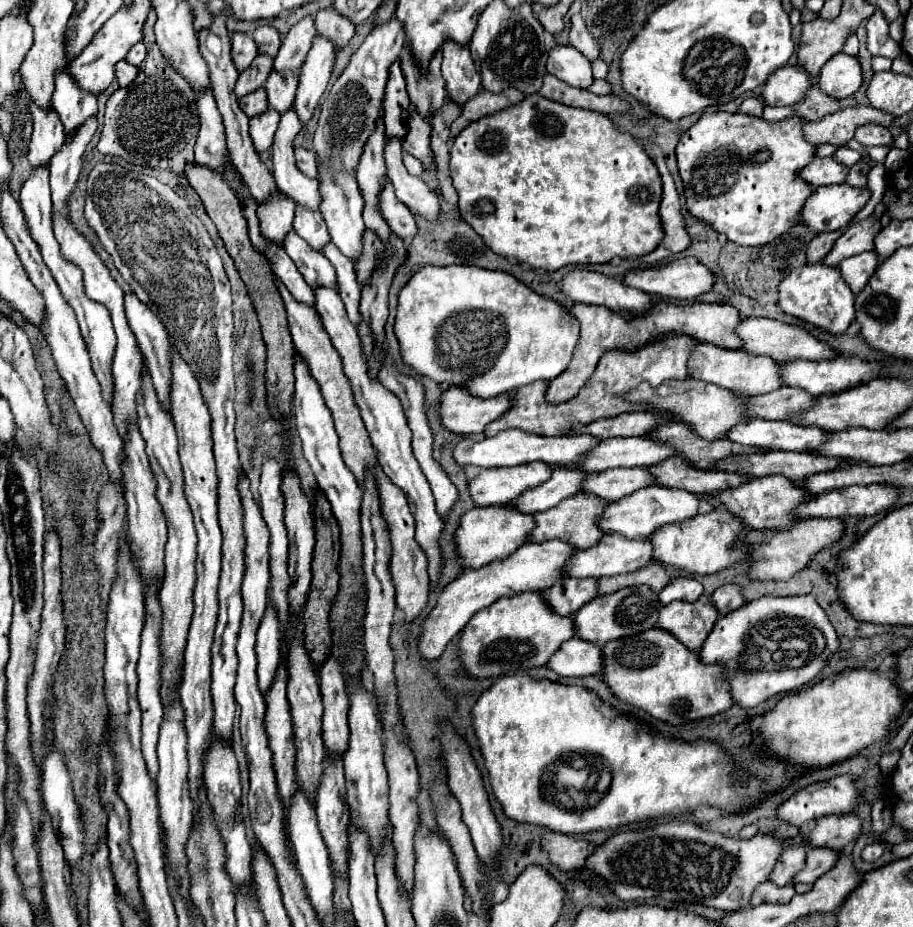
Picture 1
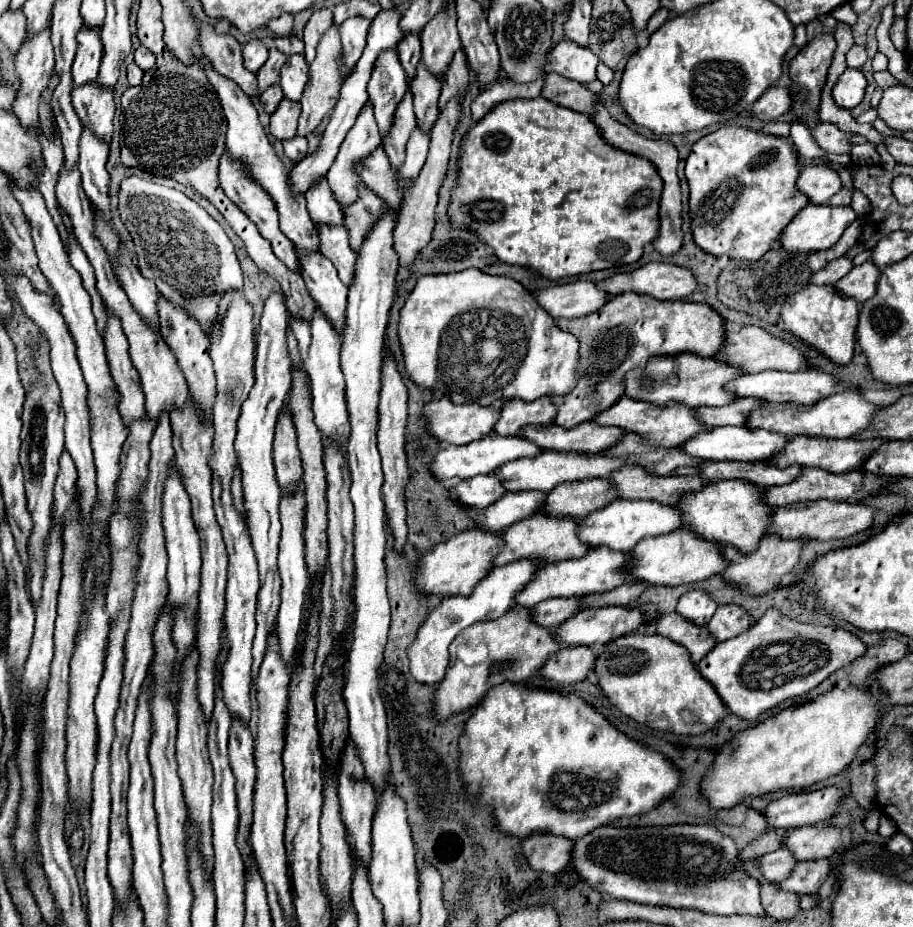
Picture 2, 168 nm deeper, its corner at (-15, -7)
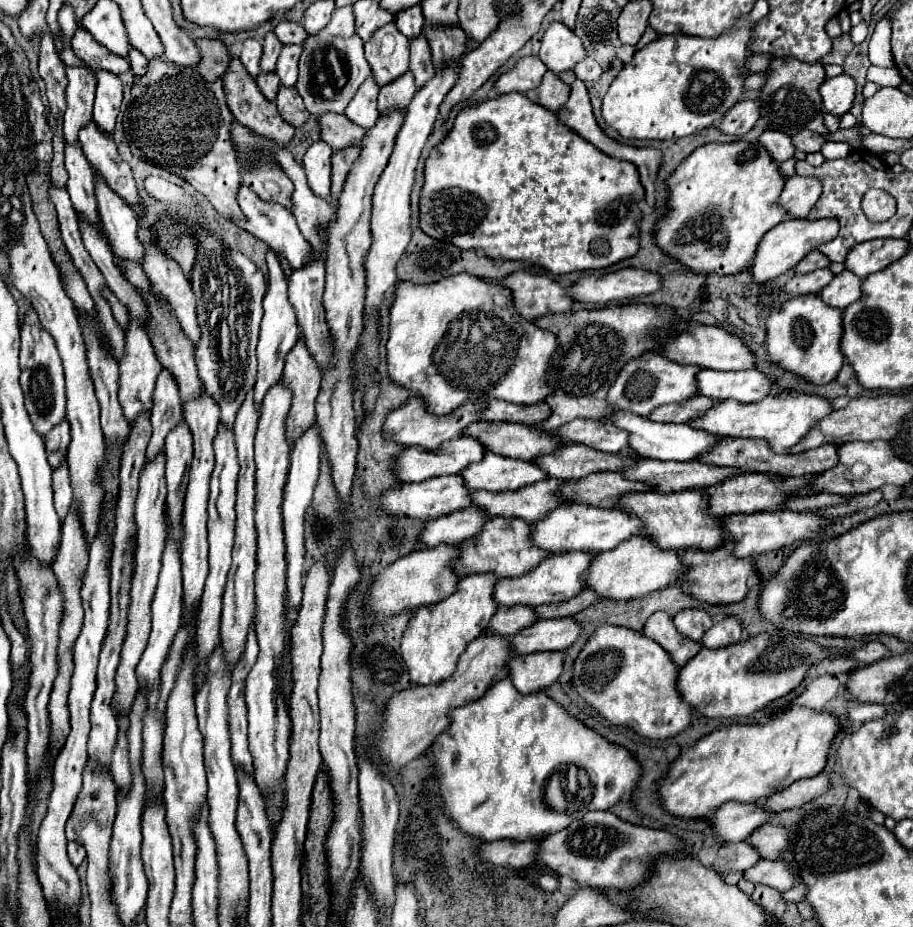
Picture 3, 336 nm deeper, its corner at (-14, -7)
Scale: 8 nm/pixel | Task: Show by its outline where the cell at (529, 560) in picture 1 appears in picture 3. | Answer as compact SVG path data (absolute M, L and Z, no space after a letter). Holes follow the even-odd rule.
M471 573L459 579L457 591L439 601L437 605L419 607L403 637L401 637L401 657L409 669L409 677L415 685L431 685L445 681L455 671L455 663L463 649L479 637L479 633L485 631L489 619L495 615L495 601L493 601L493 589L495 589L497 577L491 573Z

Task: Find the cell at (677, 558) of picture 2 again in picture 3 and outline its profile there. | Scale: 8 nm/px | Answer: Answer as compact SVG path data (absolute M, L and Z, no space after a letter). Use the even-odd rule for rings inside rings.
M633 535L627 541L621 541L615 549L593 555L591 567L583 575L583 583L587 589L595 591L603 599L629 601L665 589L669 585L675 585L681 573L683 573L683 563L679 561L677 551L657 549L655 543L651 543L647 537Z

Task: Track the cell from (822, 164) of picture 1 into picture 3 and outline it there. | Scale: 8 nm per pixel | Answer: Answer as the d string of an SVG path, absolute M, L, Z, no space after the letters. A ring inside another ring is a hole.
M789 177L785 189L779 197L779 207L783 207L789 217L805 219L821 195L821 181L815 177Z

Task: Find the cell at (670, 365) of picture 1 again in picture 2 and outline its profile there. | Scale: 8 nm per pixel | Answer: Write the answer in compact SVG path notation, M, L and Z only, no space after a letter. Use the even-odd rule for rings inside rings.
M548 397L536 401L508 401L496 421L494 431L498 435L520 435L524 425L550 425L556 419L556 407Z

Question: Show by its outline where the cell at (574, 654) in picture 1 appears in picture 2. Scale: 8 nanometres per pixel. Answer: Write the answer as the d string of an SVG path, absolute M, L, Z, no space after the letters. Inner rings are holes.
M570 645L552 655L540 673L544 679L554 683L578 683L588 677L588 673L594 669L594 663L596 655L590 651L590 647Z

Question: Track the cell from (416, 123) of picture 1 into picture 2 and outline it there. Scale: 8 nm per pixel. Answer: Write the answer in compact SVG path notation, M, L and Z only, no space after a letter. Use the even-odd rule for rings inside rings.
M424 63L418 65L416 81L412 83L412 95L414 95L414 113L420 123L420 129L430 131L430 127L436 123L436 113L438 113L438 97L440 97L440 81L436 81L432 75L426 73L428 69Z

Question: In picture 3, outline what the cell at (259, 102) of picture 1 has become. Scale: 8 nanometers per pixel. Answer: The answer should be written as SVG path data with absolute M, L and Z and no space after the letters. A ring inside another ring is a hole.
M271 71L271 73L259 73L257 75L257 87L259 87L259 91L269 99L269 101L273 101L275 99L275 95L277 95L277 91L279 91L279 77Z

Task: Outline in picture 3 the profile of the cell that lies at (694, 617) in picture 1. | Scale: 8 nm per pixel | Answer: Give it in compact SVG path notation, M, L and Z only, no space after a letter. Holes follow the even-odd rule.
M659 611L659 613L653 613L645 627L643 627L643 635L653 639L655 643L659 643L671 657L671 661L677 665L677 667L683 667L691 657L695 657L699 651L701 651L701 643L695 643L695 641L689 641L689 639L683 639L683 635L679 635L679 631L675 629L673 625L673 619Z

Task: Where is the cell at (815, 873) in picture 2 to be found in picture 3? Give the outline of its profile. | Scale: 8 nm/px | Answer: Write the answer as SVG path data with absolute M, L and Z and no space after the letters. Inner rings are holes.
M759 861L759 865L753 865L743 873L743 877L751 883L765 883L775 887L777 891L787 891L795 883L795 875L787 869L783 861Z

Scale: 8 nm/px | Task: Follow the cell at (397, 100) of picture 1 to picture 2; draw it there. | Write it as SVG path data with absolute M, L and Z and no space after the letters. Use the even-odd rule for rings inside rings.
M410 33L408 37L404 37L398 45L398 57L400 57L400 63L406 71L406 77L408 77L408 83L412 83L414 75L416 75L416 65L420 63L420 39L416 33Z

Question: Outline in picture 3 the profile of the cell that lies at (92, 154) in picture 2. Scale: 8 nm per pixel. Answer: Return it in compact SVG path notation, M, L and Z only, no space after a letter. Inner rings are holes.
M97 179L95 183L95 195L99 203L101 227L107 233L113 255L141 263L143 245L139 245L139 241L135 239L137 233L135 213L125 205L125 201L115 197L115 193L111 193L111 189L101 179Z

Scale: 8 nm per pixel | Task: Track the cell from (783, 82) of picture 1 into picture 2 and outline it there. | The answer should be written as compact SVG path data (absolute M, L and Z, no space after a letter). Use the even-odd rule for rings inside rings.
M772 87L760 97L760 101L756 101L752 105L752 113L764 121L772 121L772 119L778 119L780 115L784 115L790 107L792 107L792 99L790 99L788 89Z

